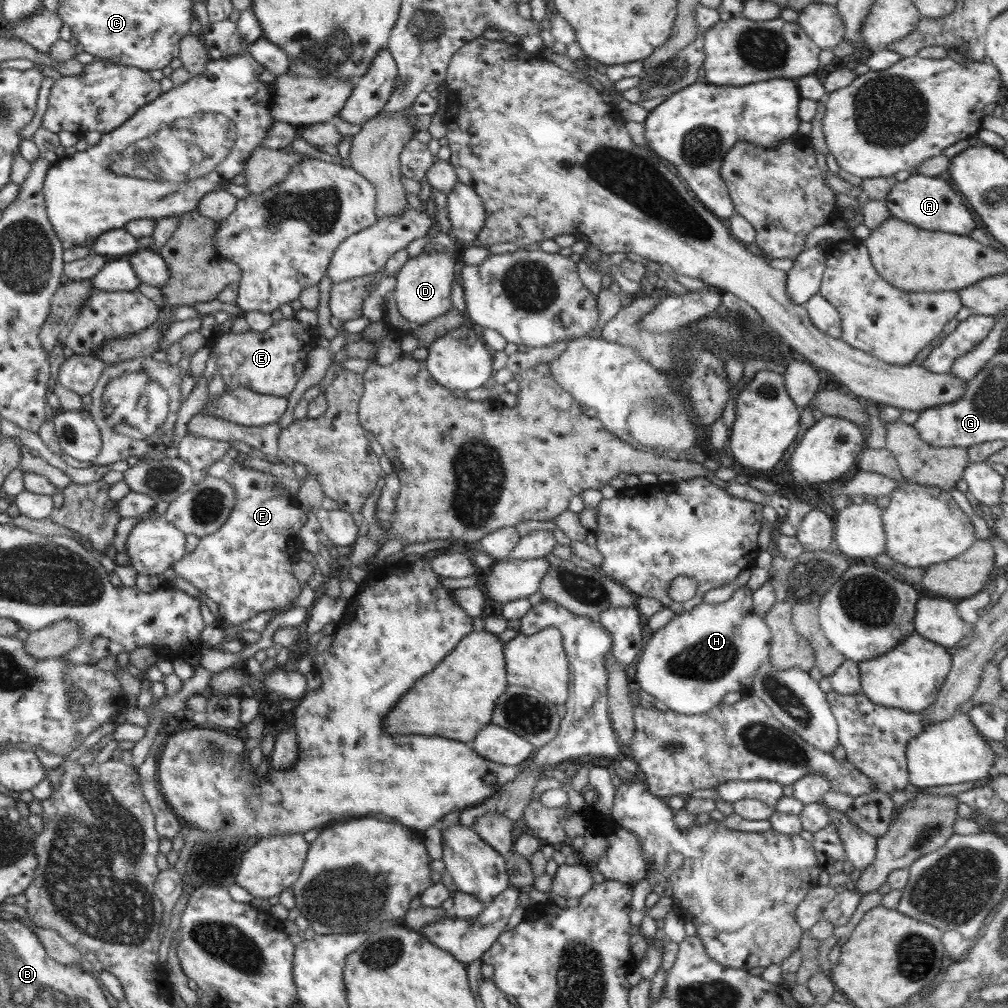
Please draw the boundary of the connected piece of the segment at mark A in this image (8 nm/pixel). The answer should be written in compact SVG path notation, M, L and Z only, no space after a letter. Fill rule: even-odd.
M914 173L902 182L896 181L885 201L892 217L928 231L964 236L969 235L976 228L974 218L962 198L939 176L931 177Z

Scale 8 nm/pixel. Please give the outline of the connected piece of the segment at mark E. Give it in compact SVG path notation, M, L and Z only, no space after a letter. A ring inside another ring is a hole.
M281 319L277 324L274 323L264 332L247 331L240 334L224 333L210 342L210 355L216 359L216 366L222 375L222 379L228 390L238 390L238 388L248 388L250 392L262 395L274 395L288 397L298 380L307 368L308 349L304 348L307 341L308 331L298 325L295 319Z

